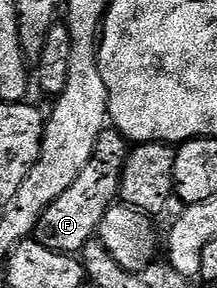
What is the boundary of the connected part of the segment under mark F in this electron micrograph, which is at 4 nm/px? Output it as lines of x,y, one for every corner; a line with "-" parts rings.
107,127
96,139
96,147
92,159
88,159
88,167
80,171
80,179
56,199
44,211
40,223
34,229
33,240
44,243
44,247
52,247
52,251
81,254
83,247
95,240
104,215
116,204
122,192
122,172
130,154
131,146
125,137
113,127

